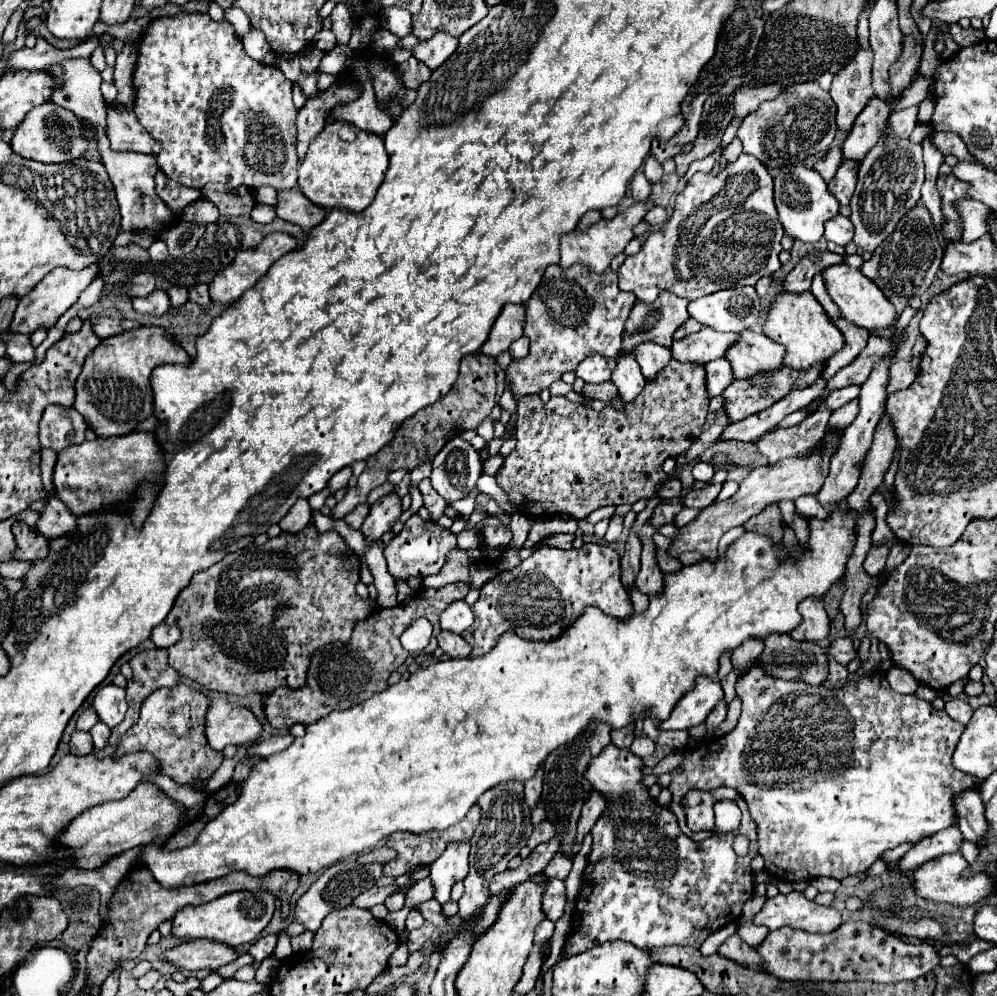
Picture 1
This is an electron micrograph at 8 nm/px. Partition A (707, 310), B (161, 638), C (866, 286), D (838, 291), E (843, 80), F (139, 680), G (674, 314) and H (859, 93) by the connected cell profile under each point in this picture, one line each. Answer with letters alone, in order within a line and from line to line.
A
B
C D
E H
F
G

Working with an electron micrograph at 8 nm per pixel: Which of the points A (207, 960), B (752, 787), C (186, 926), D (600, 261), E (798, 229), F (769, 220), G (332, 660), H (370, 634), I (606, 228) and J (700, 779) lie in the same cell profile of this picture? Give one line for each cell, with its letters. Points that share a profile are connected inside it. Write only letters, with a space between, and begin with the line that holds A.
A
B J
C
D I
E
F
G H

